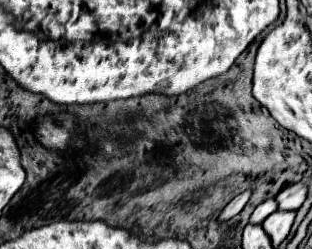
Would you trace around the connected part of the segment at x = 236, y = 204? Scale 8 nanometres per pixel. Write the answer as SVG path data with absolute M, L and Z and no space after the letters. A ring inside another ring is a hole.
M244 191L244 193L240 193L240 195L236 195L224 209L222 209L222 213L220 213L220 223L224 223L224 221L228 221L228 219L232 219L234 215L238 215L242 209L244 209L244 205L248 203L248 199L250 199L250 191Z

